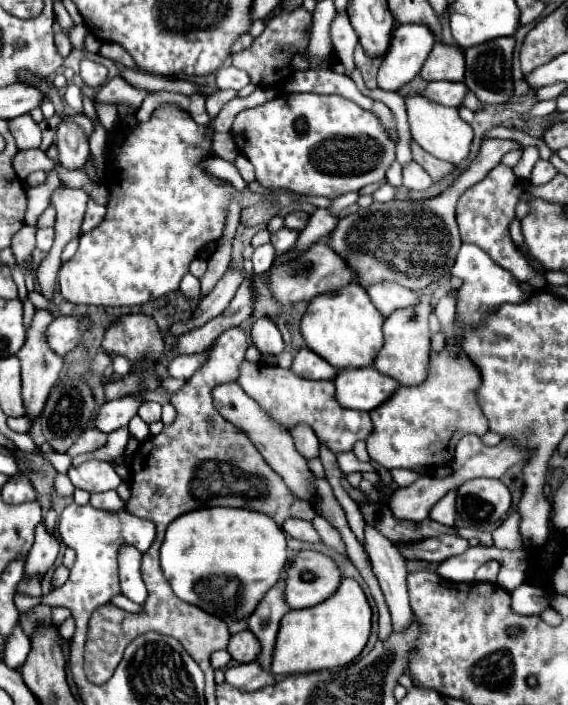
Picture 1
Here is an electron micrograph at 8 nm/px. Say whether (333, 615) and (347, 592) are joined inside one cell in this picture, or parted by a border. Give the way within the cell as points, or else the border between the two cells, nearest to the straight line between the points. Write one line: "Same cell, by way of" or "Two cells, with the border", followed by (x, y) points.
Same cell, by way of (344, 604)

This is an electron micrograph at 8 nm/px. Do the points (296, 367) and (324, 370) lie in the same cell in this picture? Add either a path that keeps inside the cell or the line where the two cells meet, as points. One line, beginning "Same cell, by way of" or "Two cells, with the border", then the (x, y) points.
Same cell, by way of (310, 369)

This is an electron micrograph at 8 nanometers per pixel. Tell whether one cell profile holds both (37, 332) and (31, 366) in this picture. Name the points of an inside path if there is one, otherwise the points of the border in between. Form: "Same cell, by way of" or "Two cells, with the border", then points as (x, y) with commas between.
Same cell, by way of (37, 349)

